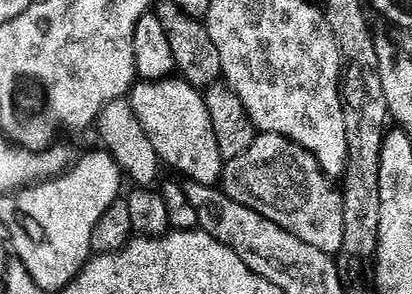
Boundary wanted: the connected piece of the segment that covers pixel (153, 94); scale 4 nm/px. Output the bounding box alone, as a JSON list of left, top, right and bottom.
[130,81,225,185]

